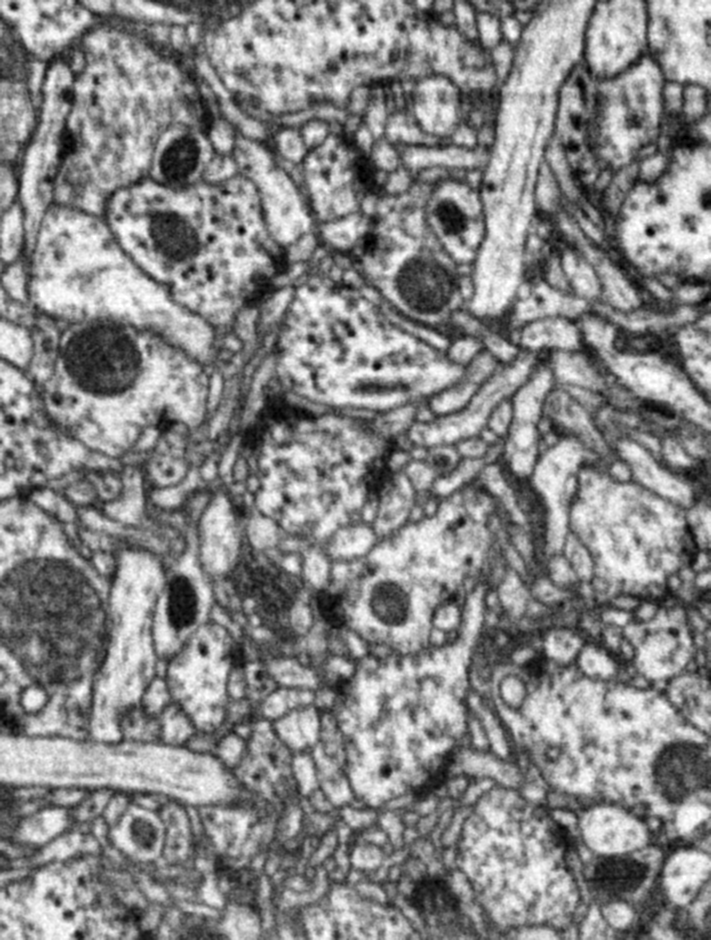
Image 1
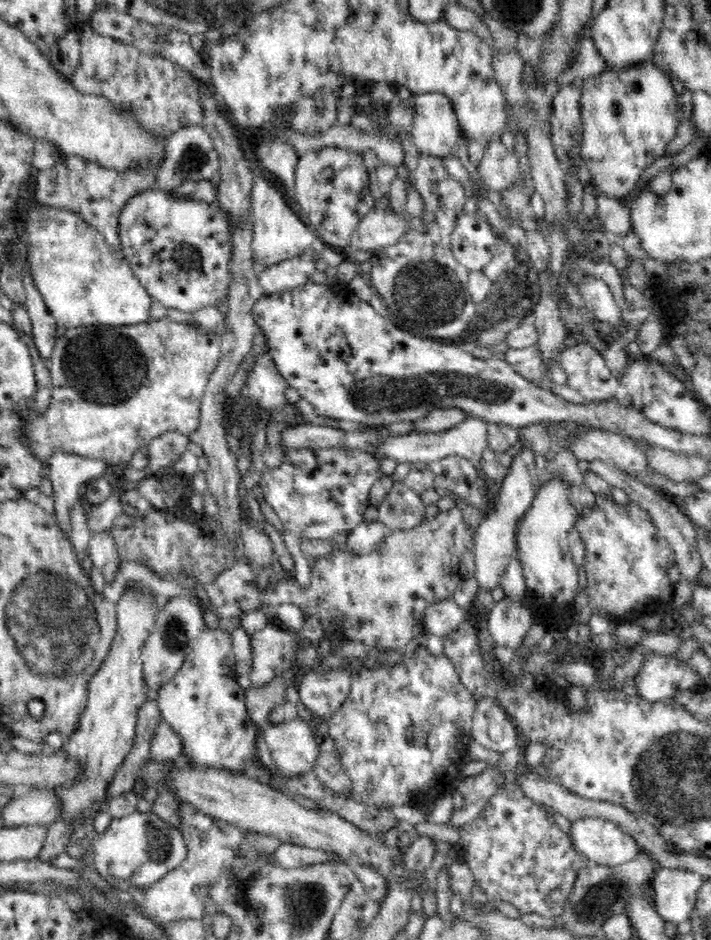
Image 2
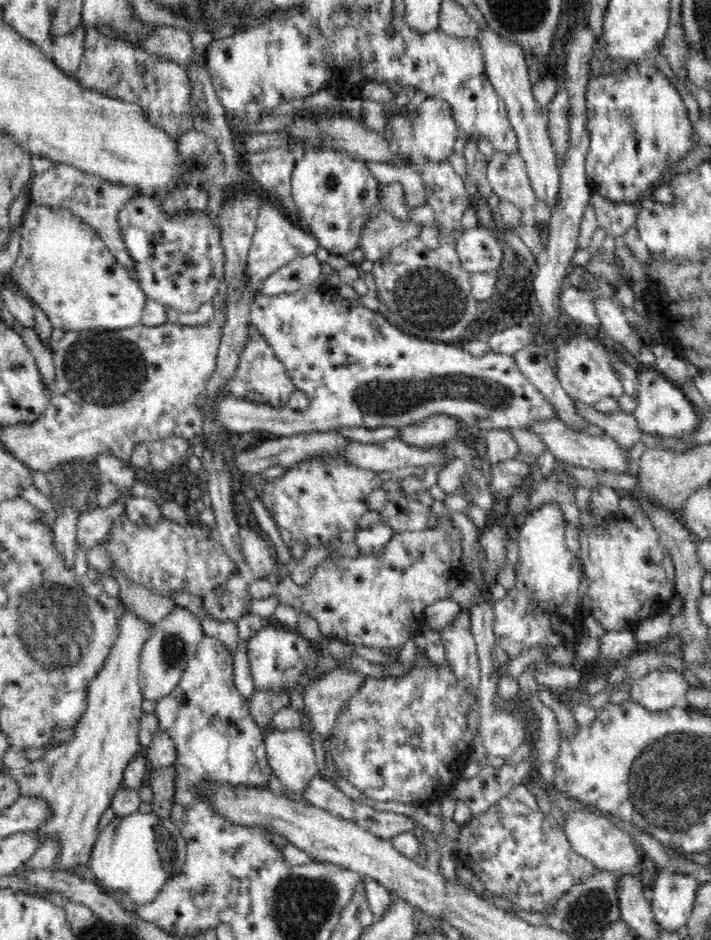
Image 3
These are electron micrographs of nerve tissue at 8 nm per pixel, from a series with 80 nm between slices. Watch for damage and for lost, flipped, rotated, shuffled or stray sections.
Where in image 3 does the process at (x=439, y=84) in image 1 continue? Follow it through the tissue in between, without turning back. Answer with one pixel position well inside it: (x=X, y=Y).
(x=434, y=127)

